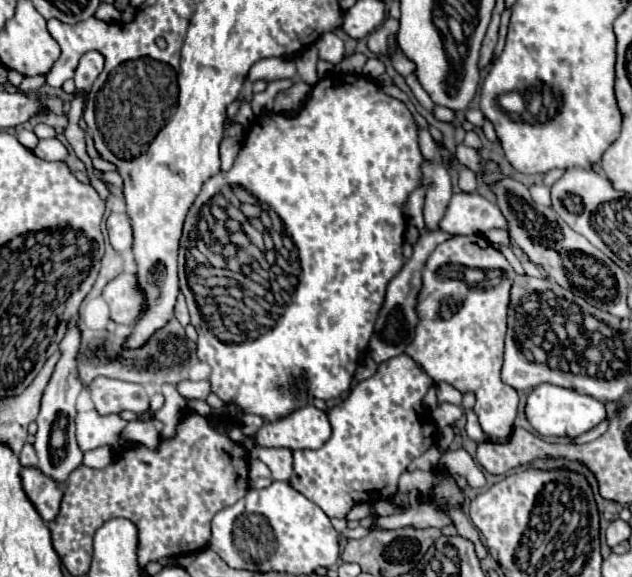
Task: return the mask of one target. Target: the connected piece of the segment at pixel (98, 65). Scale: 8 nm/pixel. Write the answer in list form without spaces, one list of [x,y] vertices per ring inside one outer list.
[[[86,52],[76,68],[76,76],[74,76],[76,88],[88,92],[102,70],[104,70],[104,56],[100,52]]]

